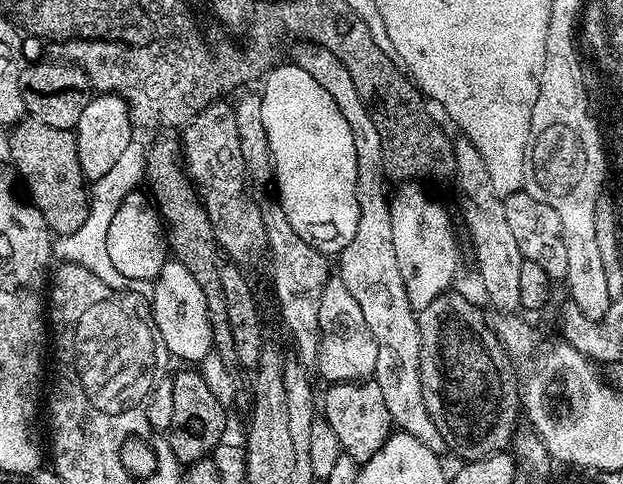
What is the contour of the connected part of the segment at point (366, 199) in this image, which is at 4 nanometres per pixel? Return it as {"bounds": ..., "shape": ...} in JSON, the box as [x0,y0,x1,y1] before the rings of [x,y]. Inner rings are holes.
{"bounds":[336,182,445,452],"shape":[[[356,182],[355,188],[356,230],[352,240],[337,257],[336,274],[357,301],[358,308],[362,308],[366,328],[374,332],[374,340],[378,344],[374,380],[378,388],[382,388],[382,400],[386,400],[386,408],[393,423],[403,433],[414,436],[414,440],[422,440],[426,448],[440,452],[445,449],[442,432],[438,432],[434,420],[430,420],[430,412],[426,412],[426,404],[422,400],[420,333],[416,323],[418,314],[406,296],[401,268],[398,267],[398,258],[393,248],[388,192],[380,192],[376,182]]]}

